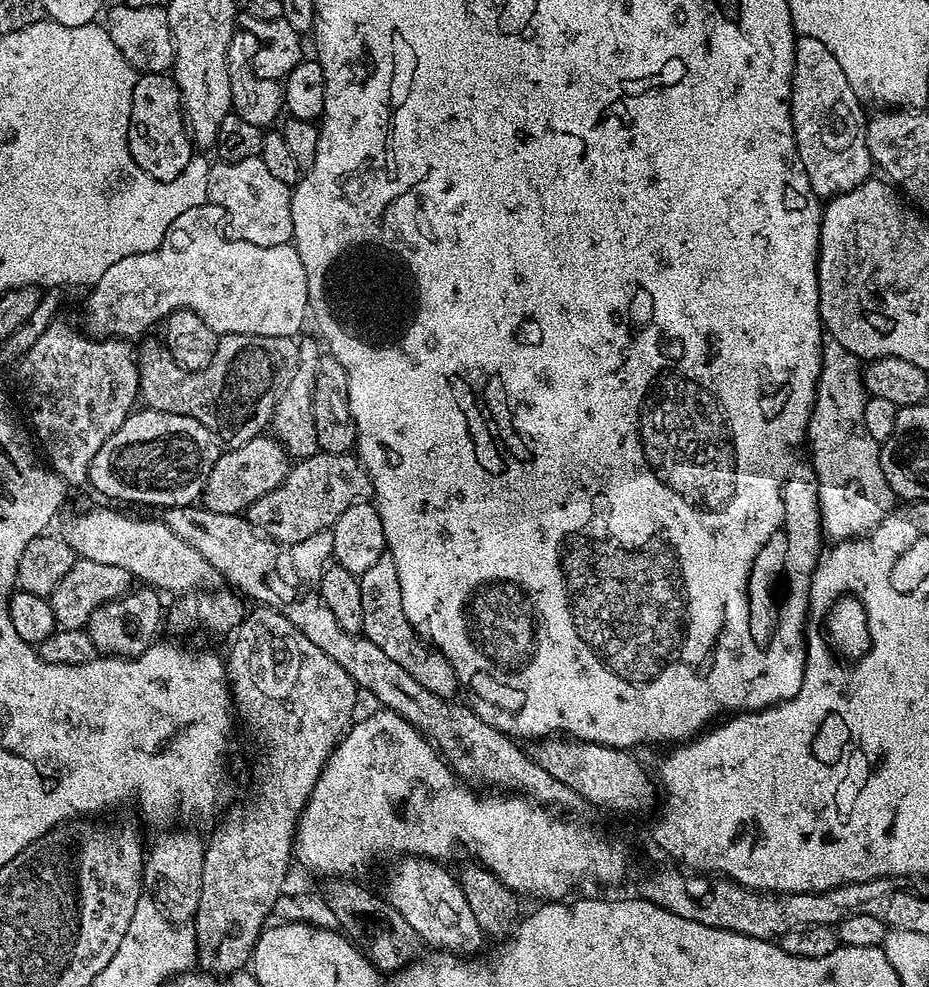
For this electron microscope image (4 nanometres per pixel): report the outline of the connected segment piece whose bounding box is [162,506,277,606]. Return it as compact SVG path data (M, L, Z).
M189 506L187 508L166 508L162 512L162 523L182 542L194 546L202 558L217 573L220 572L229 580L231 587L237 593L243 594L249 601L263 602L272 606L277 602L276 592L268 581L268 571L276 560L276 552L272 540L265 538L243 515L214 514L203 506Z

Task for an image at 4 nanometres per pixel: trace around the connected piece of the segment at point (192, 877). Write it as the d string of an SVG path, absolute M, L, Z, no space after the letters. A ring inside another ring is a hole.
M164 832L156 841L151 841L146 852L144 861L144 888L163 907L167 915L176 922L188 922L195 917L198 898L202 890L202 866L204 865L204 849L206 847L203 839L199 840L192 832Z

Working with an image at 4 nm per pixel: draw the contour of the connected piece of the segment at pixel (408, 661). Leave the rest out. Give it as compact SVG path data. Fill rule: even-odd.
M383 554L365 573L358 576L362 590L362 626L363 635L374 646L386 650L386 655L393 662L398 662L418 686L426 686L430 694L438 694L445 698L455 697L456 688L461 687L454 666L450 666L447 658L421 640L410 626L406 614L402 610L402 586L398 586L398 566L394 566L394 558Z

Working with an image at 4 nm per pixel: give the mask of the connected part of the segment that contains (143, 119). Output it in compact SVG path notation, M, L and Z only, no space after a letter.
M163 72L137 75L130 106L128 149L133 162L155 180L178 178L178 174L182 174L192 161L194 145L188 134L188 125L184 123L184 105L180 102L180 91L171 75Z

